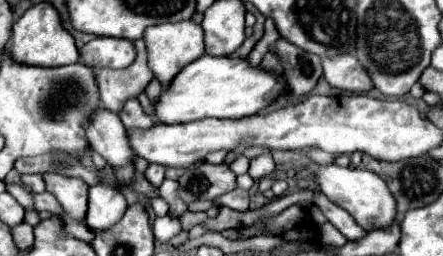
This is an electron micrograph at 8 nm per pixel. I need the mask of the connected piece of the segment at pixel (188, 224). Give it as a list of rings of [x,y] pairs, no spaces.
[[[188,211],[182,219],[180,219],[180,223],[182,223],[182,229],[192,229],[194,225],[202,225],[204,221],[208,219],[208,215],[206,213],[192,213],[192,211]]]

